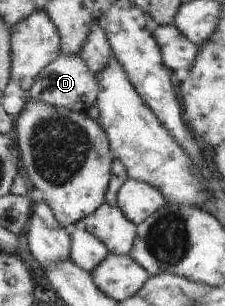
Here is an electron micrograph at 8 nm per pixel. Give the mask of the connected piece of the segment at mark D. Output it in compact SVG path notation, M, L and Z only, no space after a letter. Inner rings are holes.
M60 52L58 58L36 76L28 94L32 99L42 101L46 105L88 112L91 106L97 104L98 91L95 76L84 59L80 55L62 55Z

